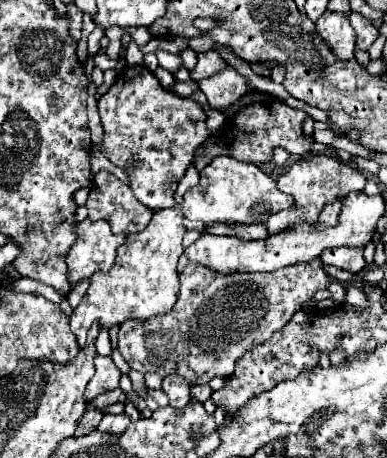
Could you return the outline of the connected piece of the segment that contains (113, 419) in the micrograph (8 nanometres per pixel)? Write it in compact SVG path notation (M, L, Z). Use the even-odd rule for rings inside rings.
M106 413L98 425L98 431L106 431L106 433L114 433L114 435L120 435L126 431L126 427L130 425L130 419L126 413L122 415L110 415Z

